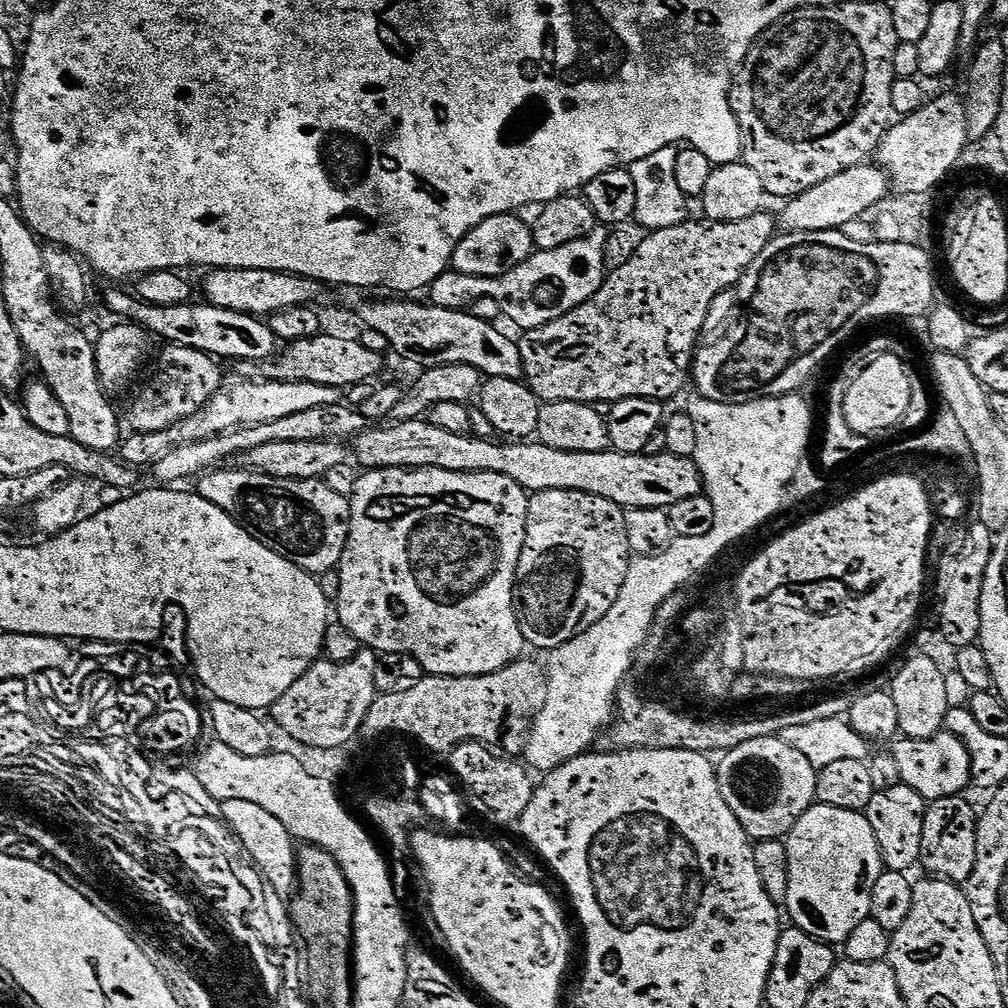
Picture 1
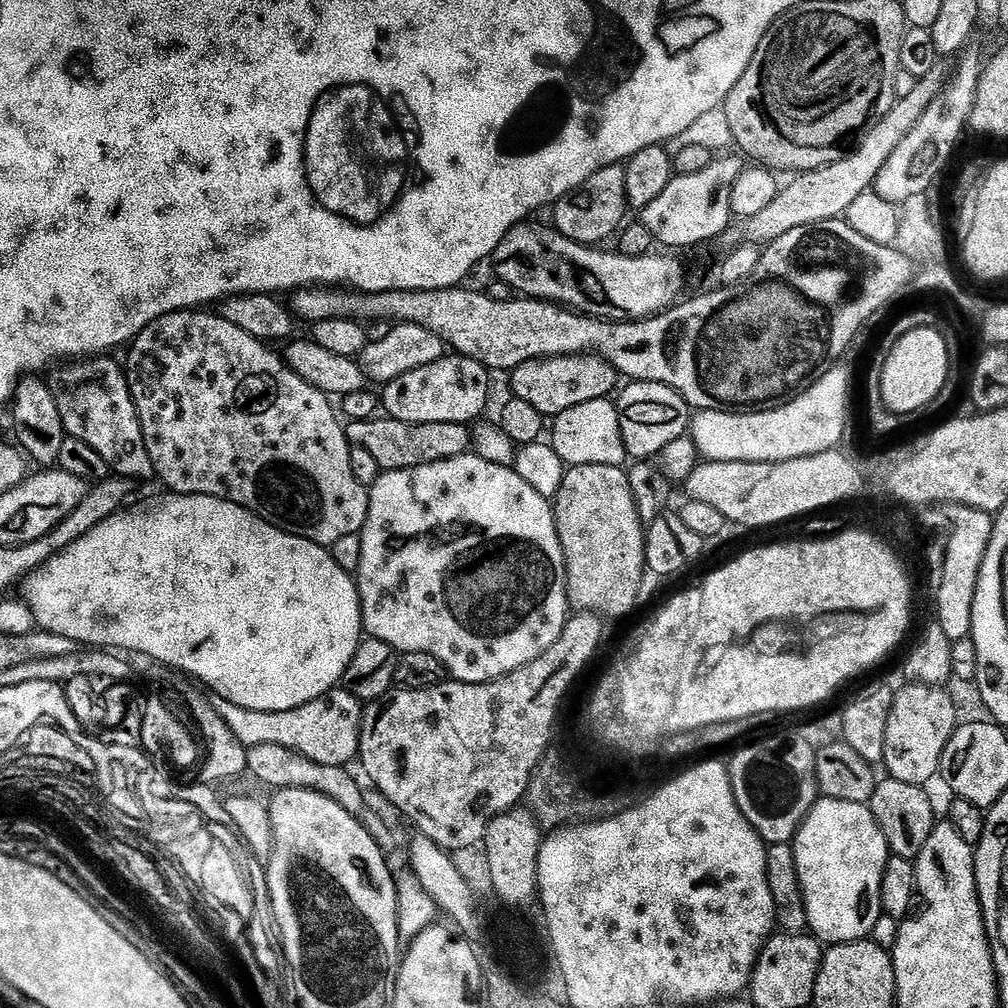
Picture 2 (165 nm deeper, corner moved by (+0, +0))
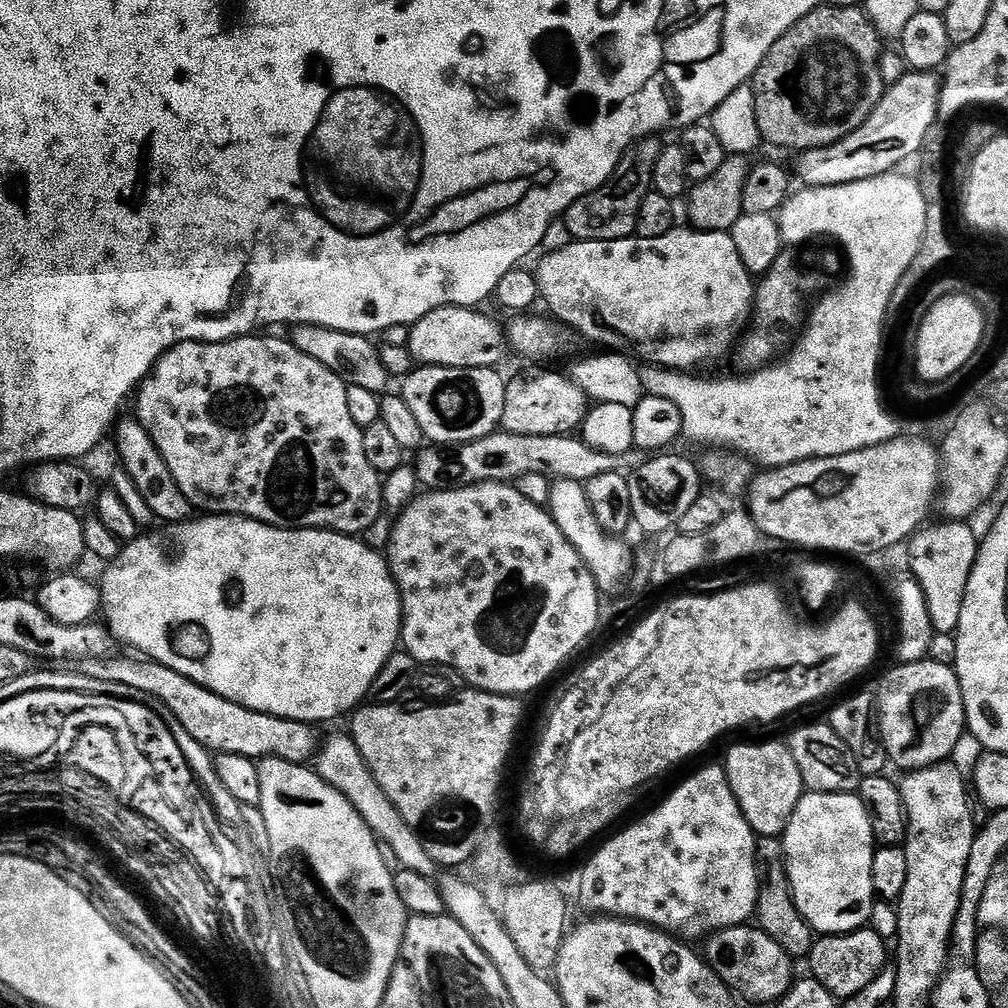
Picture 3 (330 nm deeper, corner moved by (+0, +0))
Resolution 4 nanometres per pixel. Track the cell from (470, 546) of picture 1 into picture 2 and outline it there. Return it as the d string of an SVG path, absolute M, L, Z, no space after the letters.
M465 454L462 456L455 456L449 460L439 460L438 462L430 462L423 464L417 468L406 468L404 470L390 470L389 472L381 471L380 476L368 488L368 513L364 522L364 528L358 534L358 541L360 540L360 561L356 564L356 572L354 568L354 579L356 588L360 591L360 622L363 631L369 637L380 639L384 643L388 643L390 648L397 653L403 654L407 652L421 652L422 654L433 655L444 667L445 673L451 679L460 680L464 684L485 684L491 680L497 680L499 676L508 676L514 670L518 670L522 666L528 664L534 658L541 656L550 646L554 644L562 634L564 625L570 619L570 608L567 603L561 602L552 608L552 620L548 620L548 608L544 604L536 604L536 599L544 592L544 587L548 584L548 551L553 551L554 545L557 543L556 539L556 520L554 517L553 507L549 501L544 498L536 489L527 484L519 477L514 468L506 465L496 465L494 462L486 461L477 454Z

